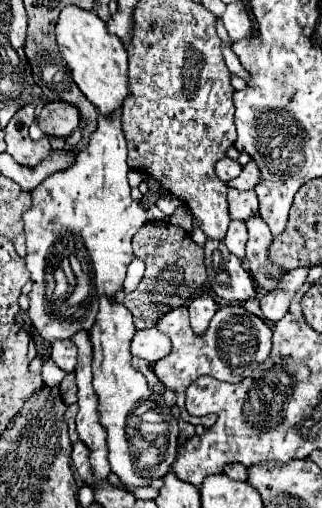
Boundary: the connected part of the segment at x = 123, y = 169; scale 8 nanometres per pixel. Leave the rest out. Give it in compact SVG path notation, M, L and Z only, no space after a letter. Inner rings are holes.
M117 110L113 112L111 118L99 116L99 126L91 134L89 146L77 154L77 160L71 168L45 178L45 182L41 182L41 186L37 186L31 192L33 206L23 214L25 236L27 236L27 270L31 272L31 280L33 280L27 312L35 330L49 342L55 342L57 338L57 312L53 310L53 306L49 306L49 298L45 296L45 286L47 286L45 274L47 274L53 250L59 244L59 238L63 234L75 234L83 238L83 244L93 264L97 294L115 298L117 292L123 288L127 266L135 260L135 254L131 248L133 234L145 222L167 220L167 216L161 214L159 208L153 206L145 210L139 202L131 198L127 172L129 172L127 144L121 130L121 110ZM103 240L111 242L113 248L101 250Z

